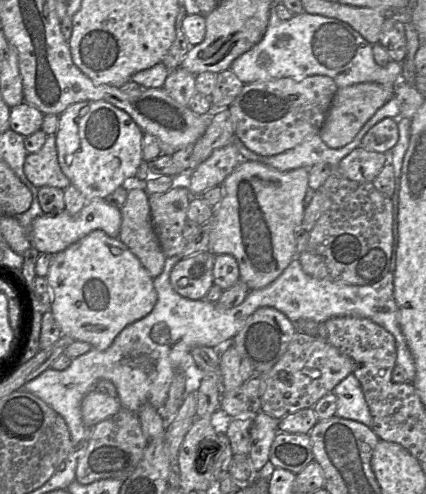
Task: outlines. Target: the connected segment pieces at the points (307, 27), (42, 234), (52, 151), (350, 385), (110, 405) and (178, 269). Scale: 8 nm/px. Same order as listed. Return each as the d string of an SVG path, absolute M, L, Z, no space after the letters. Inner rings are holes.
M272 4L267 29L262 40L235 59L229 68L243 84L284 77L305 78L323 75L332 78L338 87L367 82L393 86L395 95L395 86L401 79L402 64L391 60L386 66L379 66L373 57L373 44L365 40L349 24L336 18L308 14L304 11L300 14L293 14L289 20L281 20L278 18L274 6L275 4Z
M94 199L87 201L77 215L71 215L64 210L56 216L44 214L35 218L30 229L30 241L40 254L56 255L95 230L101 230L111 238L118 238L121 223L121 210L109 205L105 199Z
M47 135L43 147L38 152L28 153L24 162L24 173L38 189L55 187L65 190L71 185L58 163L55 135Z
M353 373L348 374L334 388L337 397L335 416L372 426L372 417L361 384Z
M97 390L89 392L81 404L81 413L85 425L93 428L99 422L102 422L122 409L120 400L108 396Z
M211 251L200 252L178 262L170 272L173 289L191 300L205 299L214 285L213 267L215 255Z

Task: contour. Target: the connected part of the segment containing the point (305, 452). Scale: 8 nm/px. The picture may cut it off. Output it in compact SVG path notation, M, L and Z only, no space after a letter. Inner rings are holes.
M278 432L270 448L270 463L273 468L299 474L314 460L309 434Z

